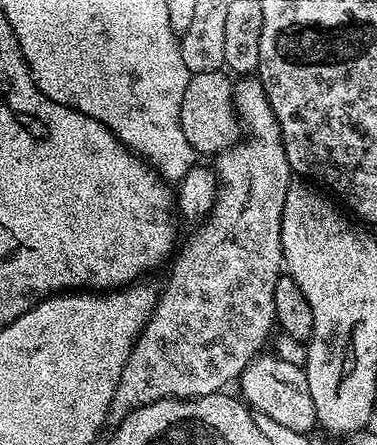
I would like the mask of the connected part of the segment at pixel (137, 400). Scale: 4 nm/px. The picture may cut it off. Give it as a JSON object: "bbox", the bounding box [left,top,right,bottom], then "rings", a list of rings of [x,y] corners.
{"bbox":[109,76,291,423],"rings":[[[241,76],[233,82],[233,107],[237,110],[238,119],[243,123],[244,133],[247,135],[242,137],[231,148],[222,150],[216,155],[215,173],[218,180],[217,198],[213,202],[213,209],[205,215],[201,226],[189,238],[189,243],[185,247],[180,247],[179,253],[172,261],[171,267],[173,271],[169,274],[169,283],[166,284],[165,290],[160,291],[157,306],[153,309],[152,316],[145,323],[145,328],[141,332],[140,338],[133,343],[133,349],[129,351],[129,359],[123,368],[123,372],[119,376],[119,384],[115,388],[115,396],[113,397],[113,405],[109,407],[109,418],[114,423],[122,422],[125,415],[135,406],[146,406],[152,402],[158,402],[164,398],[202,398],[203,396],[211,396],[212,394],[222,393],[226,389],[225,386],[229,381],[240,379],[242,372],[251,365],[254,358],[262,353],[261,345],[265,342],[265,337],[269,334],[269,329],[275,326],[275,284],[283,277],[283,248],[281,247],[281,221],[283,220],[283,204],[287,204],[287,192],[291,185],[291,171],[289,169],[289,161],[287,160],[287,152],[283,148],[283,140],[281,139],[281,129],[279,128],[279,120],[275,120],[275,112],[271,108],[271,104],[267,100],[267,92],[263,88],[260,77],[257,76]]]}

